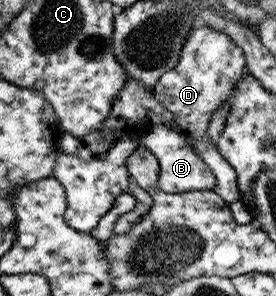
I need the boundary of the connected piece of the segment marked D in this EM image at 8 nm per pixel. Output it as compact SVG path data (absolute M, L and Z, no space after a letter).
M200 24L198 28L190 30L190 36L186 37L186 44L182 47L181 60L178 61L176 68L164 73L156 82L152 91L153 98L160 103L166 110L172 112L174 122L172 129L178 131L185 137L186 142L193 147L193 150L202 157L202 160L209 166L210 170L216 176L216 184L213 191L221 195L223 199L229 204L241 199L240 188L237 186L237 174L232 165L220 154L217 145L212 144L210 137L208 137L208 130L210 119L218 108L222 107L224 103L232 106L231 98L233 98L233 89L237 86L238 81L244 77L244 73L249 72L249 66L246 62L245 51L233 42L228 35L221 31L214 31L205 24Z

